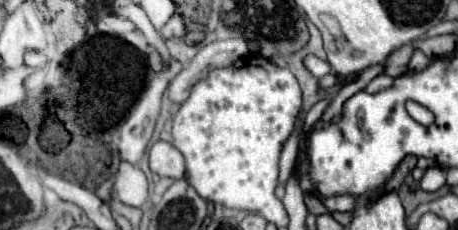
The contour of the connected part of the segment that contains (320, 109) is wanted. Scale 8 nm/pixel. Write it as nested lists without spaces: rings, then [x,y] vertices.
[[[324,99],[324,101],[320,101],[320,103],[316,103],[310,111],[308,111],[308,115],[306,115],[306,125],[304,125],[304,131],[308,131],[320,117],[322,117],[322,113],[324,113],[324,109],[328,107],[328,99]]]

